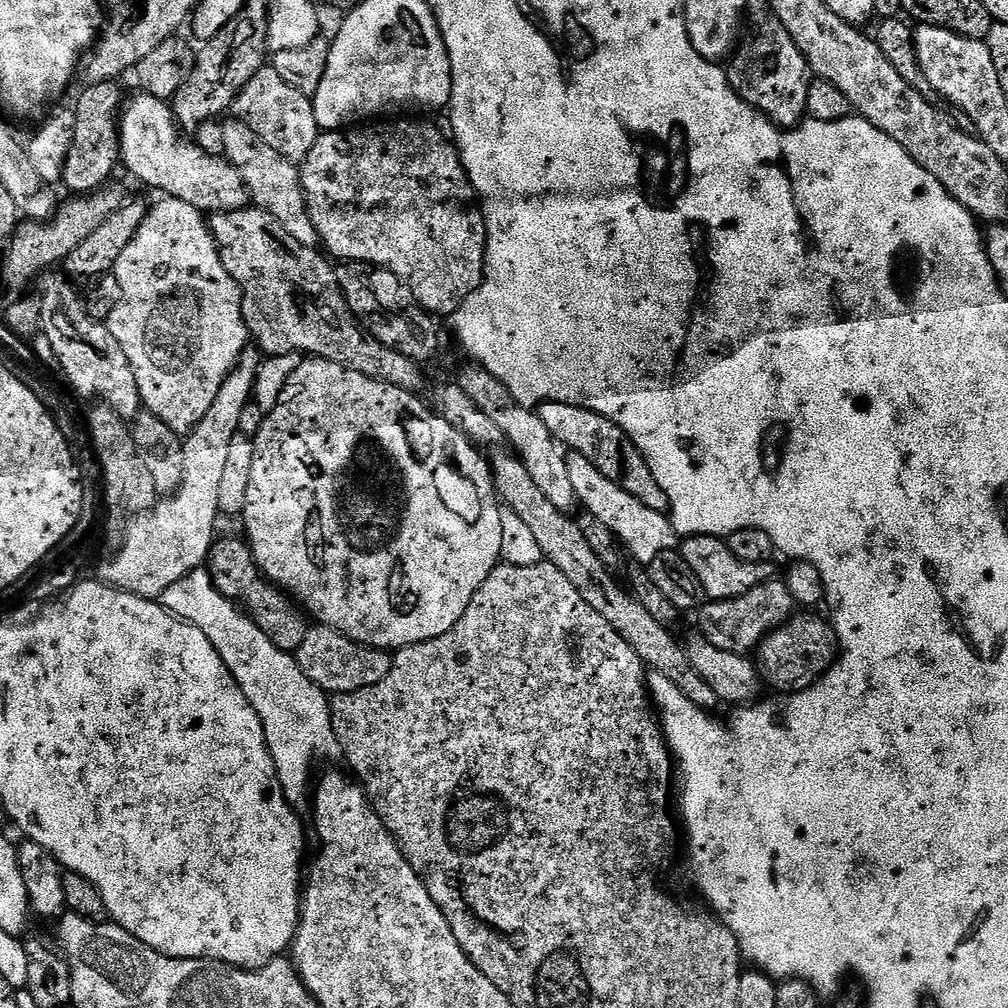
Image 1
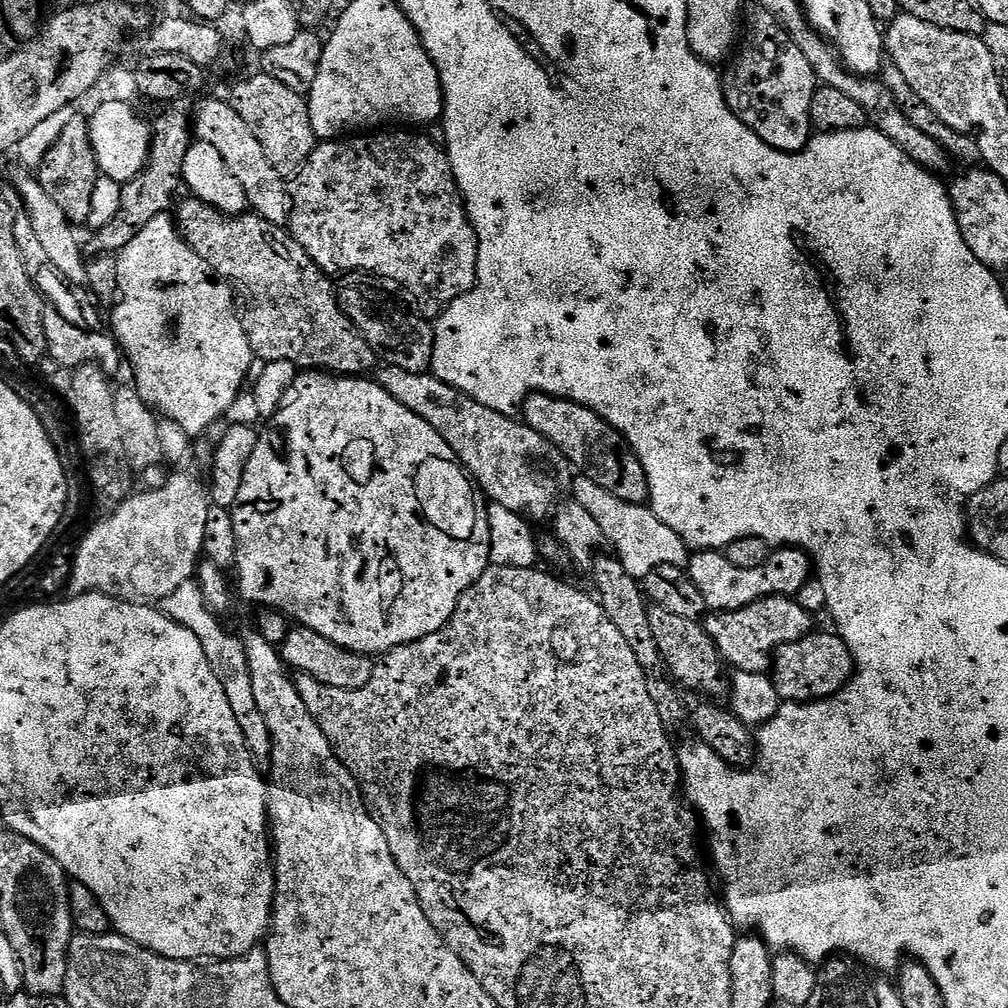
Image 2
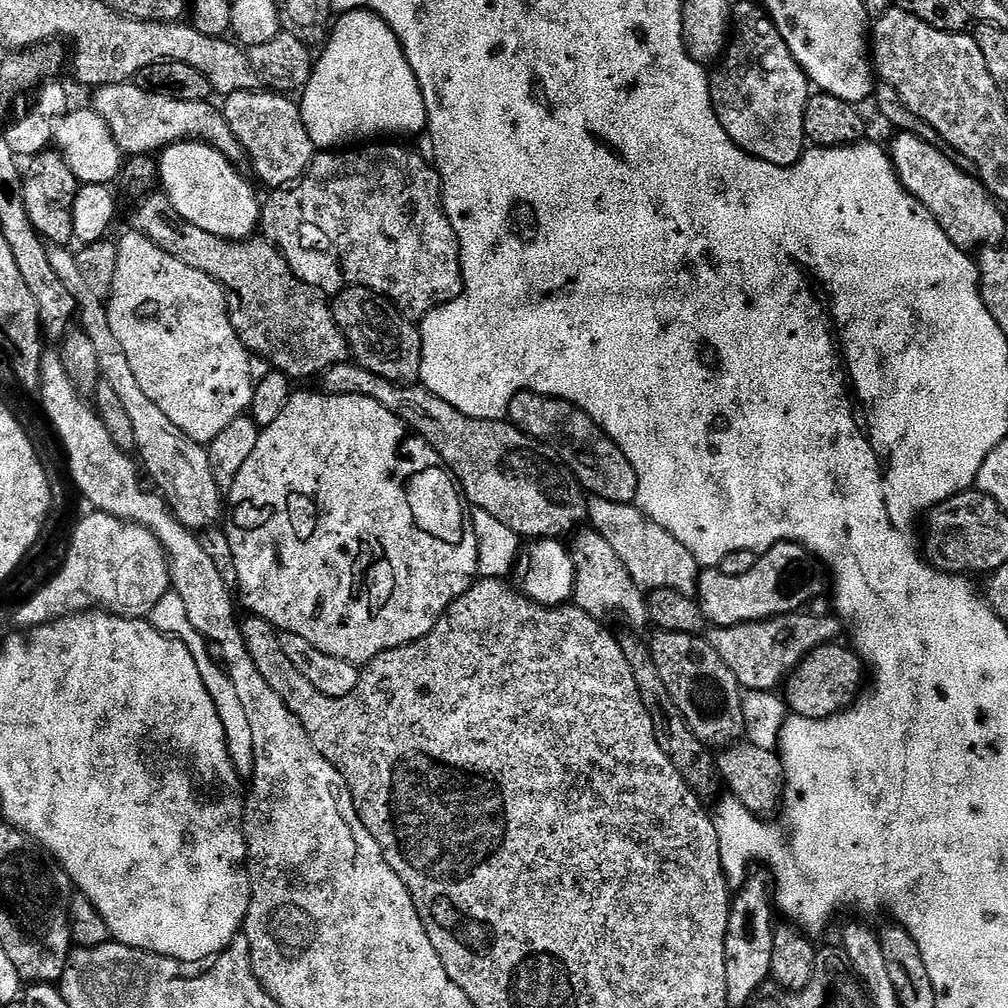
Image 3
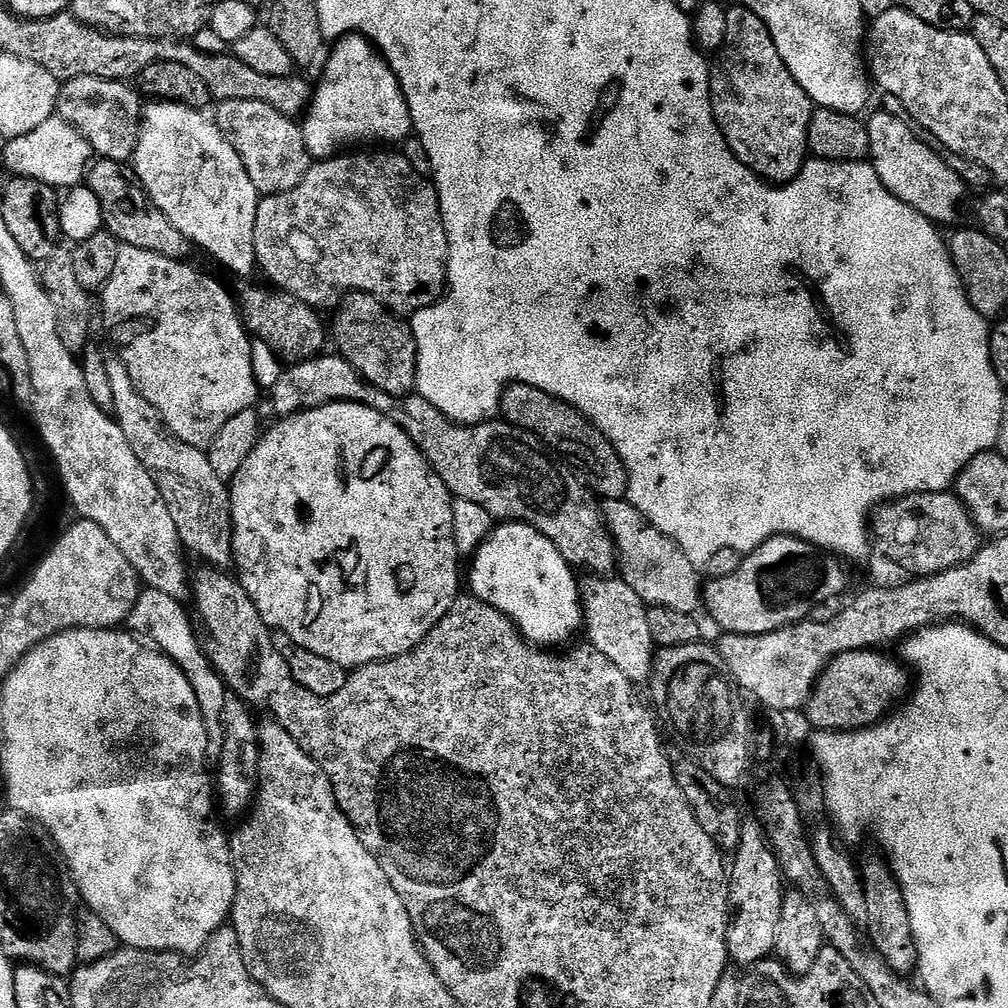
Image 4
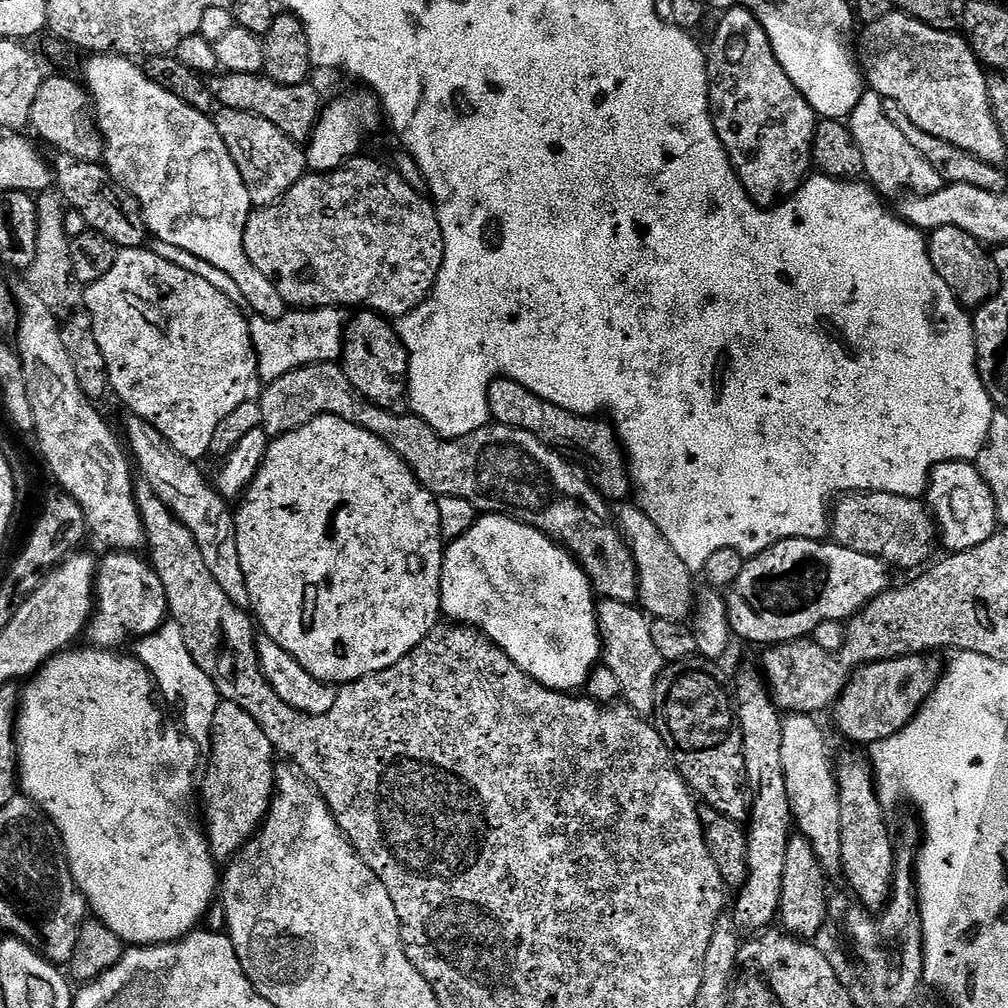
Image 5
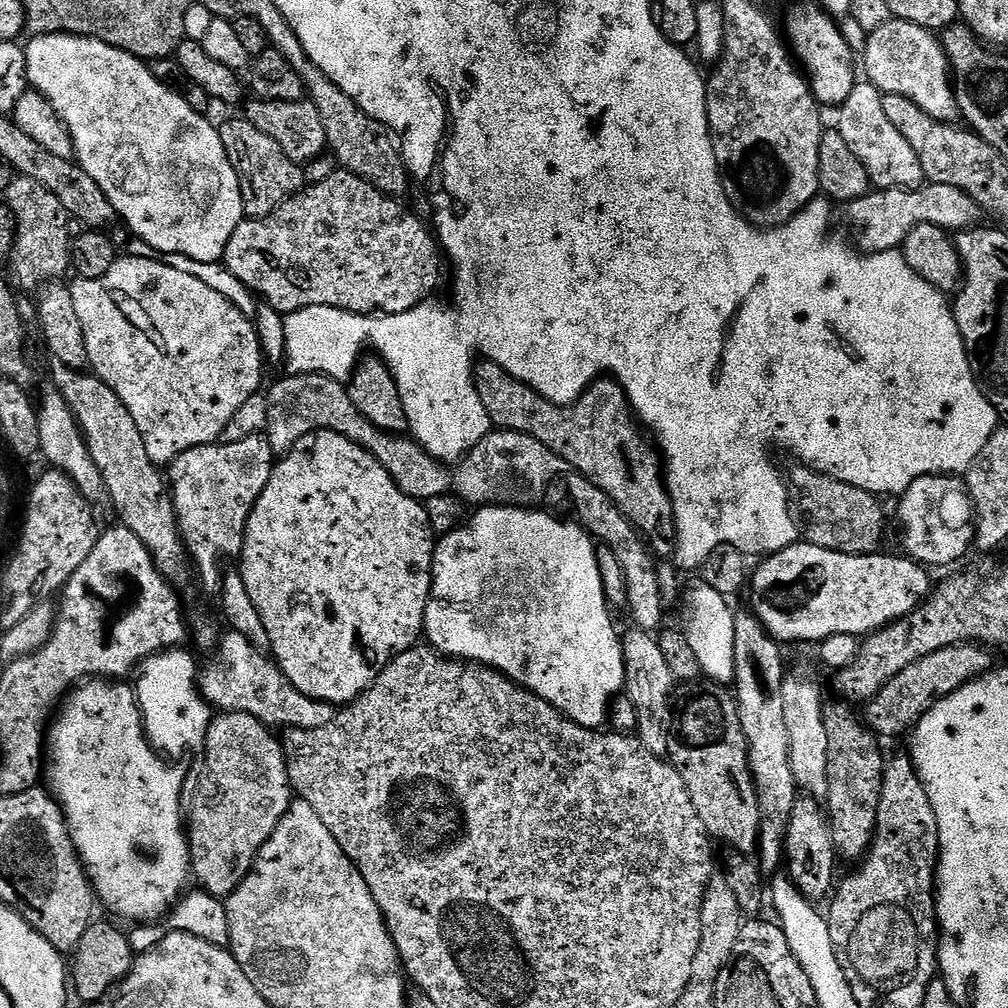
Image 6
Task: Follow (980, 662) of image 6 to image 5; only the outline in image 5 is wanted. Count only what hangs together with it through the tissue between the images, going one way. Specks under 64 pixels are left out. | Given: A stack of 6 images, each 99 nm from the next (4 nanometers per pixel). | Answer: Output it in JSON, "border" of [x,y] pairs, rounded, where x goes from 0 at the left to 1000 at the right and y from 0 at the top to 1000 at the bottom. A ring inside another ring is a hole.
{"border":[[[918,649],[916,651],[896,651],[886,655],[876,655],[859,659],[841,675],[841,679],[832,692],[830,692],[827,701],[824,703],[823,711],[829,717],[829,722],[842,734],[845,740],[864,740],[891,728],[904,716],[915,704],[915,700],[923,692],[923,688],[931,681],[935,670],[935,655],[933,659],[932,650]]]}

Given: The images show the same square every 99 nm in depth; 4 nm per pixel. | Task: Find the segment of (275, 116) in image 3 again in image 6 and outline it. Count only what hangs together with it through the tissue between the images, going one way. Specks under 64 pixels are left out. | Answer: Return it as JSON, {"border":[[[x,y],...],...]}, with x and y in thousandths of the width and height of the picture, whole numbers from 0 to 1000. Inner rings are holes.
{"border":[[[241,117],[226,119],[218,127],[218,136],[236,173],[243,215],[267,214],[280,200],[284,200],[303,186],[301,166],[284,157],[284,153],[280,153],[280,145],[276,145],[276,141],[268,137],[268,133],[260,133],[260,129],[256,129],[256,125],[248,120]]]}

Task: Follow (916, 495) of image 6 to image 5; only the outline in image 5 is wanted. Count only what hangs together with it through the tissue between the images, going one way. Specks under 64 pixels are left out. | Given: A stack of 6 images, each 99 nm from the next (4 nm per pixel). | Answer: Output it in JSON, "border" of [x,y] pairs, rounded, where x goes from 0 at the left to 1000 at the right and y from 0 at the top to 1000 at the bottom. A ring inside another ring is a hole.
{"border":[[[943,456],[927,464],[919,489],[919,499],[931,521],[932,535],[935,537],[936,543],[937,540],[940,543],[941,549],[957,548],[966,542],[974,542],[974,538],[978,538],[978,534],[982,534],[990,527],[988,495],[967,459],[958,456]]]}

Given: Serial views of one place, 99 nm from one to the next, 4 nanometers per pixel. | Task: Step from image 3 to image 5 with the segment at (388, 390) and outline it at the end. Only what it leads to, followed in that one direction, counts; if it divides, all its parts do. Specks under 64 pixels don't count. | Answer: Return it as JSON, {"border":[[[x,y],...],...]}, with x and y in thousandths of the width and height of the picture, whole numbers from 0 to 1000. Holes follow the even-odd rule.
{"border":[[[333,359],[302,361],[280,371],[275,377],[265,378],[256,394],[256,400],[260,407],[260,424],[267,435],[279,433],[288,427],[296,427],[296,423],[304,423],[304,419],[315,415],[318,411],[334,413],[367,427],[367,431],[382,437],[407,461],[409,469],[417,475],[418,480],[426,484],[430,492],[453,492],[466,498],[473,509],[495,510],[506,512],[510,516],[519,516],[527,524],[541,528],[556,543],[570,551],[583,568],[583,574],[586,575],[592,592],[628,600],[632,598],[635,581],[633,562],[629,558],[625,542],[619,537],[619,531],[605,519],[604,497],[595,491],[587,477],[566,455],[561,454],[553,445],[545,444],[521,425],[507,425],[501,421],[486,419],[480,425],[455,433],[453,437],[442,437],[415,414],[384,409],[361,396],[350,385],[347,375],[343,375],[340,364]]]}

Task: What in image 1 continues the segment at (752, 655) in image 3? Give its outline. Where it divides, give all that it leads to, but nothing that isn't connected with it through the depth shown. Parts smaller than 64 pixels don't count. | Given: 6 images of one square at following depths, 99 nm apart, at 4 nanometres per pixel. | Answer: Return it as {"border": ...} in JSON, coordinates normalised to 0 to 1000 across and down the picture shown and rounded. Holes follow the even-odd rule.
{"border":[[[767,573],[759,579],[748,581],[748,585],[740,585],[740,589],[732,593],[702,595],[695,599],[692,604],[692,627],[699,635],[712,641],[712,645],[724,645],[733,651],[742,651],[749,648],[766,624],[775,623],[781,615],[786,614],[791,603],[781,578],[777,574]]]}

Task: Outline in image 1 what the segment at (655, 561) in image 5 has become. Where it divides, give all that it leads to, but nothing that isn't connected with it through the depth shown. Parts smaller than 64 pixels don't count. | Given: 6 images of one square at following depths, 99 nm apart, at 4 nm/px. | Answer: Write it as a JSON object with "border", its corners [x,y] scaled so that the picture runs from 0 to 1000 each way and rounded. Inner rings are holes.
{"border":[[[563,448],[561,451],[563,469],[565,470],[566,481],[569,482],[574,503],[578,507],[589,510],[597,522],[605,522],[618,547],[632,556],[632,561],[641,562],[653,554],[653,550],[666,548],[672,543],[673,533],[667,524],[666,515],[653,506],[645,506],[645,502],[637,502],[633,494],[629,494],[617,481],[612,480],[597,466],[593,466],[590,456],[577,454],[577,450]]]}

